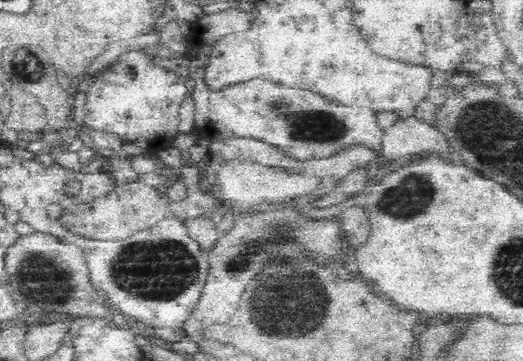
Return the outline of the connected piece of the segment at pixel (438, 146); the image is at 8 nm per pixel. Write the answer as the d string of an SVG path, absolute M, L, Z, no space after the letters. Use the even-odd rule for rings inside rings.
M411 116L385 130L377 153L386 160L396 160L416 154L446 155L446 151L449 151L446 136L435 125L428 126Z

